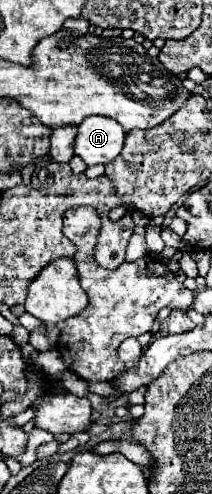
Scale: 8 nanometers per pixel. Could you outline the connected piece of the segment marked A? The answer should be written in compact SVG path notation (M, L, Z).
M86 117L82 125L78 125L78 135L74 143L76 155L82 157L82 161L92 167L92 165L106 165L114 157L120 155L124 147L126 131L118 121L110 117Z

